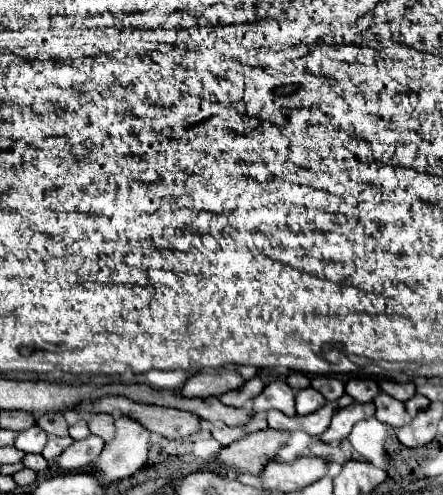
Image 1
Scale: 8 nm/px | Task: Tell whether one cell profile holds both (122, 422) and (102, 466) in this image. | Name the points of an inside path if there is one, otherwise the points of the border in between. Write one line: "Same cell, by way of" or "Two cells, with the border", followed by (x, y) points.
Same cell, by way of (109, 457)

